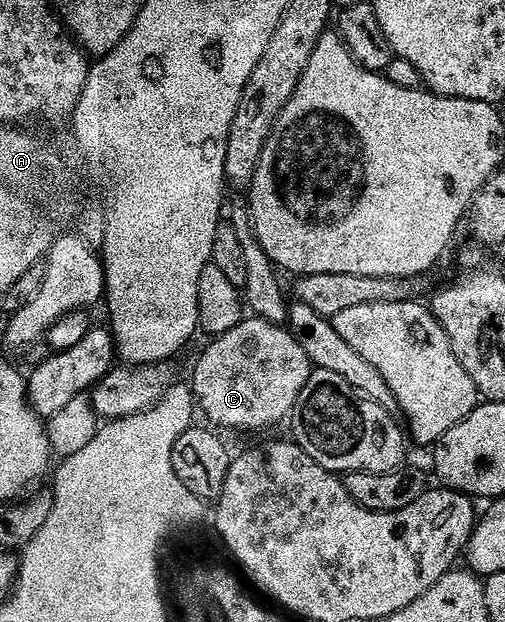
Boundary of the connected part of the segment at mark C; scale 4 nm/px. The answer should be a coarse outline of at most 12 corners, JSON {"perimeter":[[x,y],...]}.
{"perimeter":[[245,317],[198,357],[214,428],[292,416],[315,369],[292,331]]}

